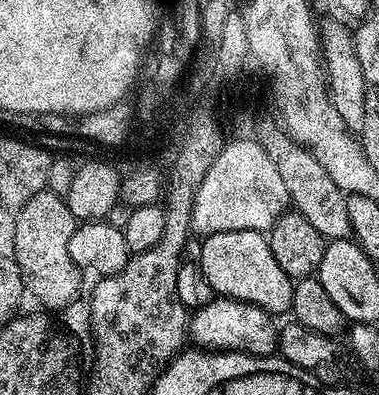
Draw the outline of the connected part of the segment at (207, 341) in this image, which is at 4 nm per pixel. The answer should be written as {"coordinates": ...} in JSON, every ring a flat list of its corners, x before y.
{"coordinates":[[215,296,206,306,193,311,188,322,188,334,199,347,215,352,237,352,265,358,278,350,280,326,275,315,251,302]]}

